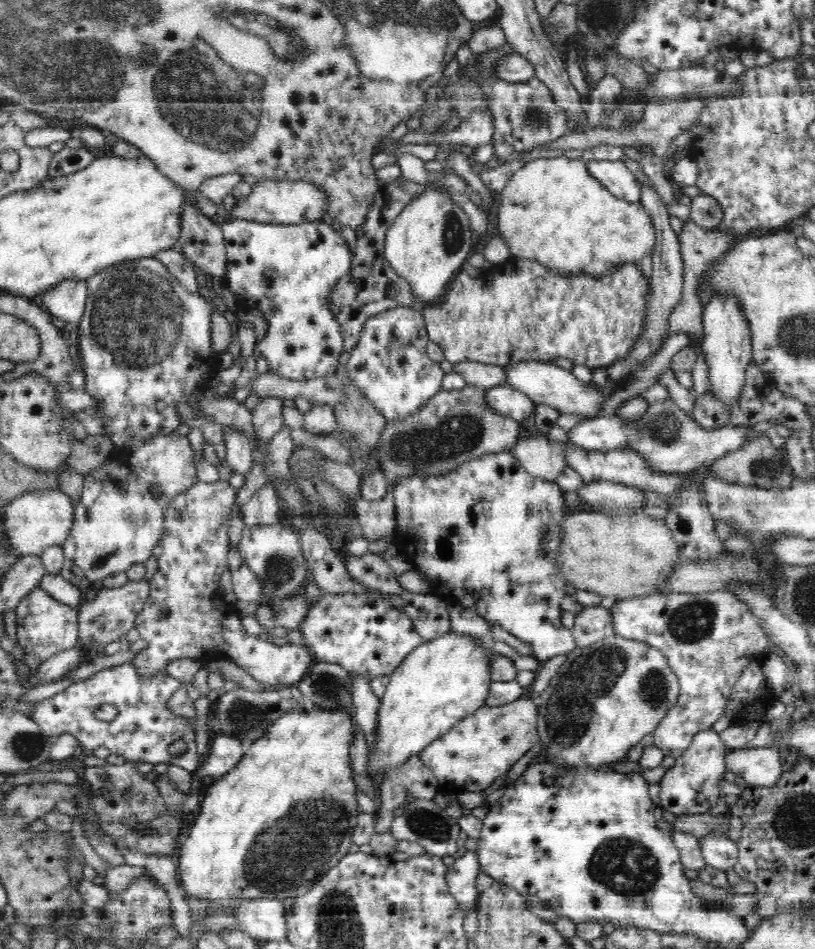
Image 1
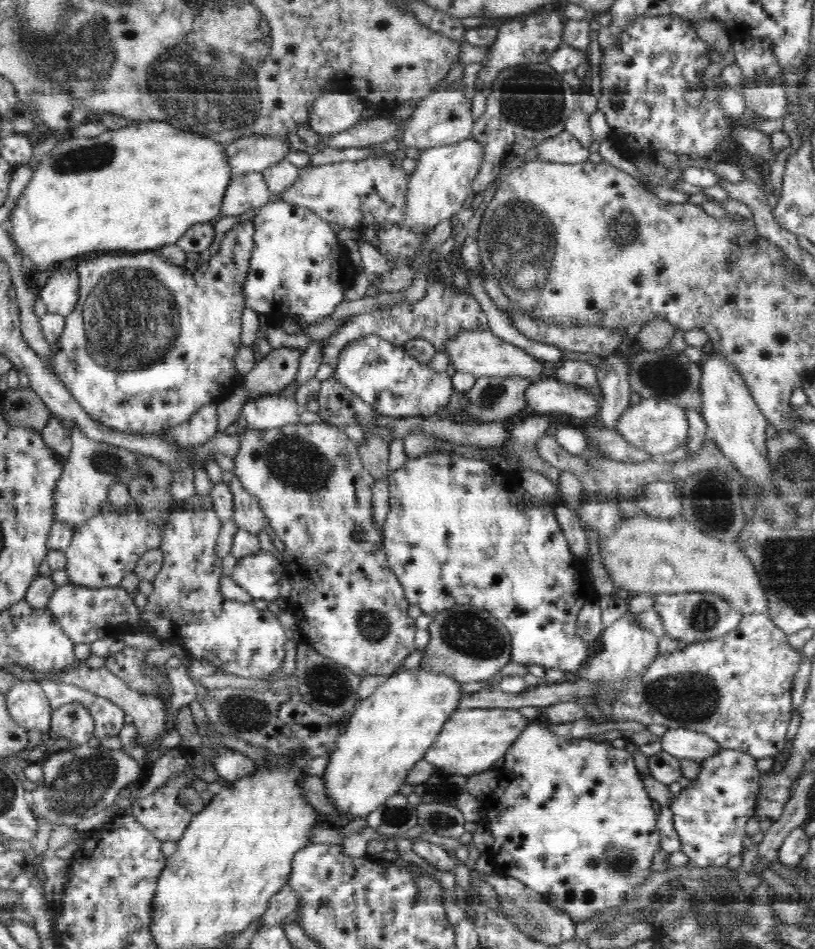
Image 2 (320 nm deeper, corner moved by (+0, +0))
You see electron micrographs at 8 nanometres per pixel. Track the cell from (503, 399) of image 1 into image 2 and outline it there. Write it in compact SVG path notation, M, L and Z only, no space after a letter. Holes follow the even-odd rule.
M555 376L542 378L526 388L526 406L539 414L571 416L591 421L600 412L600 397L584 387L574 387Z

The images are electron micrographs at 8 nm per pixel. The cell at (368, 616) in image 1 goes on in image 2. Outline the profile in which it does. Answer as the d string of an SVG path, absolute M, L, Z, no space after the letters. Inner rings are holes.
M302 422L290 423L280 426L280 428L267 428L264 430L247 427L245 431L242 431L242 442L240 442L240 448L238 448L234 463L236 463L234 474L240 479L242 486L259 500L262 512L264 512L268 520L269 532L273 536L278 536L280 541L286 545L281 554L282 559L284 559L283 571L289 576L290 583L292 583L292 591L288 602L296 604L296 608L294 608L295 624L304 640L318 654L348 668L348 671L360 678L366 676L386 676L388 678L394 675L396 670L402 665L402 660L416 650L414 634L418 628L415 619L410 618L408 615L409 603L405 598L404 587L402 587L396 574L392 571L387 555L383 550L383 533L374 523L373 488L376 480L364 468L363 462L360 460L359 445L356 445L344 433L342 428L326 422L310 424Z

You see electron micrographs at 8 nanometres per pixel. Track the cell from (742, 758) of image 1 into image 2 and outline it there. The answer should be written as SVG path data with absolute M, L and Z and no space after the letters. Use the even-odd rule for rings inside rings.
M668 729L661 736L664 751L676 758L688 758L700 762L722 749L708 735L690 729Z

